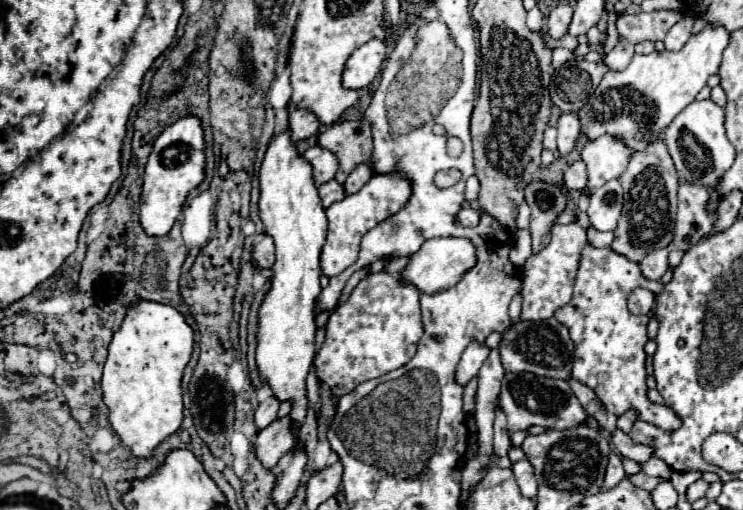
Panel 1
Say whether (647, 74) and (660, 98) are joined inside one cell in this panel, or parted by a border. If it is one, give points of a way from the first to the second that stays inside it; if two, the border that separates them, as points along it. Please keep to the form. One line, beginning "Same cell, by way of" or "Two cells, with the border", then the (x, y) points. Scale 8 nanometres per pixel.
Same cell, by way of (663, 81)

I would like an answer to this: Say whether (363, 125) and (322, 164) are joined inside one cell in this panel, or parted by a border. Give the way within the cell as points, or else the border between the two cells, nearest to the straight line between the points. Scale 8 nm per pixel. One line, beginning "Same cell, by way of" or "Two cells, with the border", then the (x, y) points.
Two cells, with the border (314, 143), (327, 148), (327, 150), (331, 150), (331, 152), (337, 155), (339, 169), (335, 174), (335, 179)

